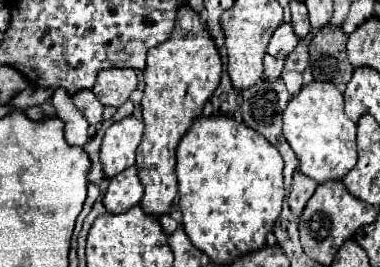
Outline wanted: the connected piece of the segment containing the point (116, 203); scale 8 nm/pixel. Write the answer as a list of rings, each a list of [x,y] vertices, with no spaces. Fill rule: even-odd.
[[[131,166],[123,170],[119,176],[111,178],[111,184],[103,196],[103,204],[107,212],[121,214],[127,212],[131,206],[139,204],[143,198],[143,186],[137,176],[137,168]]]

